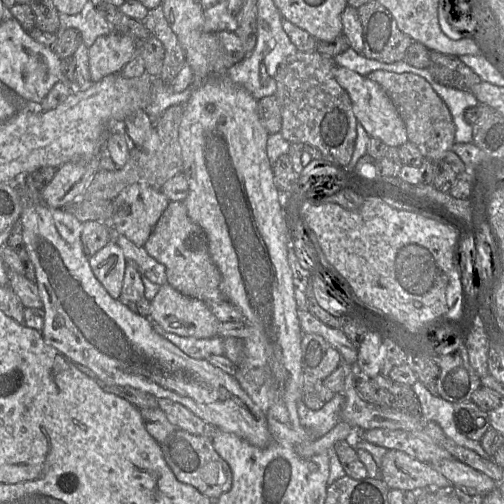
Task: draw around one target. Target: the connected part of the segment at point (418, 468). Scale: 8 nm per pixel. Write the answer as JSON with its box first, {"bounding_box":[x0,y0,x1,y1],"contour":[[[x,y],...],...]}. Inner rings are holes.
{"bounding_box":[380,450,452,491],"contour":[[[387,450],[382,458],[380,478],[389,489],[414,491],[452,489],[451,482],[431,465],[399,450]]]}

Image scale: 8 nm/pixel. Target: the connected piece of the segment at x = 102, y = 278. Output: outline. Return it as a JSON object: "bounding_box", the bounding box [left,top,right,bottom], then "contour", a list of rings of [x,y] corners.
{"bounding_box":[89,241,127,300],"contour":[[[112,241],[89,257],[89,263],[95,277],[110,296],[119,300],[127,266],[122,249]]]}

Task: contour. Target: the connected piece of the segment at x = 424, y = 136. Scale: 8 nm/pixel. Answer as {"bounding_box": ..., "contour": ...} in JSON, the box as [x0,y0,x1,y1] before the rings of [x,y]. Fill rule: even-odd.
{"bounding_box":[366,70,455,161],"contour":[[[375,70],[366,77],[376,82],[388,95],[405,123],[408,141],[417,146],[423,158],[435,161],[444,159],[455,143],[455,125],[444,101],[422,77],[413,73],[393,73]]]}

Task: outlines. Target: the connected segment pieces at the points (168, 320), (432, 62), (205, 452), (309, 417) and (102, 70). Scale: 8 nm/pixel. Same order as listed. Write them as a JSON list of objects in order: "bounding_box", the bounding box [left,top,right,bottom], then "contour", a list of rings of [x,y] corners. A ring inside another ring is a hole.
[{"bounding_box":[150,283,220,338],"contour":[[[168,283],[160,286],[160,290],[150,303],[150,321],[158,323],[167,332],[182,337],[211,338],[217,336],[220,321],[210,311],[208,304],[183,295]]]},{"bounding_box":[427,51,482,91],"contour":[[[430,51],[427,70],[440,85],[462,91],[471,91],[482,80],[458,56]]]},{"bounding_box":[160,429,232,501],"contour":[[[176,429],[160,444],[160,447],[165,461],[178,481],[193,486],[212,501],[217,501],[223,493],[231,489],[232,471],[227,462],[215,451],[212,438],[197,436],[187,431]],[[210,462],[217,463],[219,467],[219,479],[216,485],[209,485],[202,478],[202,468]]]},{"bounding_box":[297,392,345,439],"contour":[[[342,392],[336,393],[320,410],[311,410],[299,400],[297,411],[301,425],[309,432],[312,439],[318,439],[330,432],[340,421],[340,411],[345,402]]]},{"bounding_box":[88,32,138,82],"contour":[[[119,32],[98,37],[88,49],[91,82],[120,73],[134,56],[138,44],[132,36]]]}]

